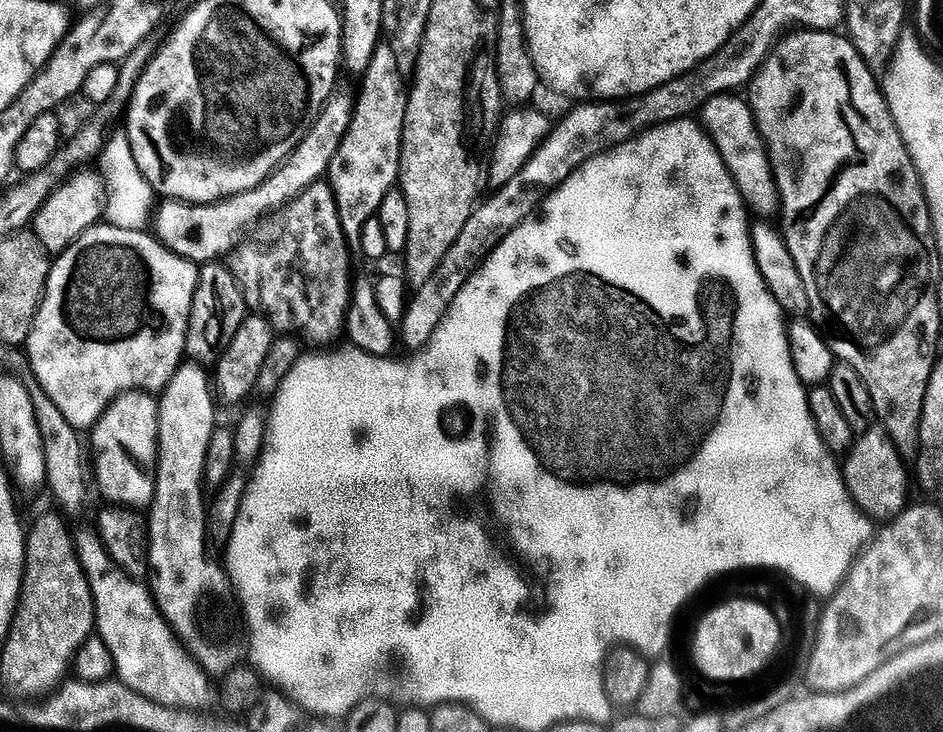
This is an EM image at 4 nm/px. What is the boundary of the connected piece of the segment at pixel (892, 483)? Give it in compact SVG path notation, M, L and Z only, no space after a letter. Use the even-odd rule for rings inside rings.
M876 426L876 428L870 429L861 437L859 435L847 457L849 458L848 460L845 459L843 467L845 480L848 484L848 491L851 493L855 503L861 508L861 511L874 520L878 520L878 518L887 518L884 520L890 520L901 514L904 510L902 500L906 496L908 480L910 484L910 478L909 475L908 478L906 476L906 472L908 473L906 464L901 458L896 445L890 439L888 431L882 426Z

